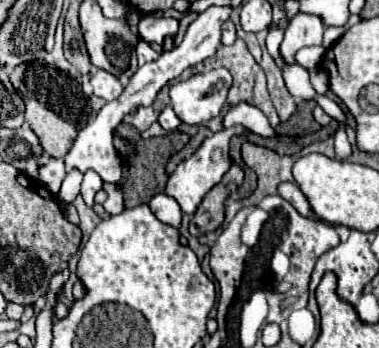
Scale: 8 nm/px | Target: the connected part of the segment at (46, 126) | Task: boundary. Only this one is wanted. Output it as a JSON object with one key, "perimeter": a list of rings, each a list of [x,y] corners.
{"perimeter":[[[24,97],[24,103],[26,103],[26,123],[38,135],[44,153],[50,157],[64,157],[78,135],[78,127],[56,115],[52,109],[44,107],[34,97]]]}

